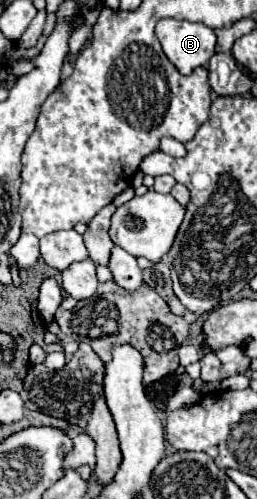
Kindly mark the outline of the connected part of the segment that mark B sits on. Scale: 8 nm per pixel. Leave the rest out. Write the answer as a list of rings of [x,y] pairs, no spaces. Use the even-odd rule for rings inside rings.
[[[161,19],[155,27],[157,39],[167,59],[183,73],[189,75],[195,67],[205,65],[215,53],[215,33],[203,23]]]

